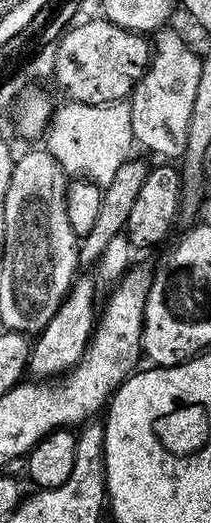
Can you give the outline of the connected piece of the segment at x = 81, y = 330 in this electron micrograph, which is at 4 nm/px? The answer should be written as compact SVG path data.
M83 272L76 277L70 289L67 290L63 303L57 308L57 312L53 312L49 324L45 324L45 328L34 335L27 368L36 379L51 380L56 376L66 375L67 371L78 365L81 356L87 353L87 343L91 341L91 332L97 320L96 279L94 277L91 279L87 274L90 273Z

